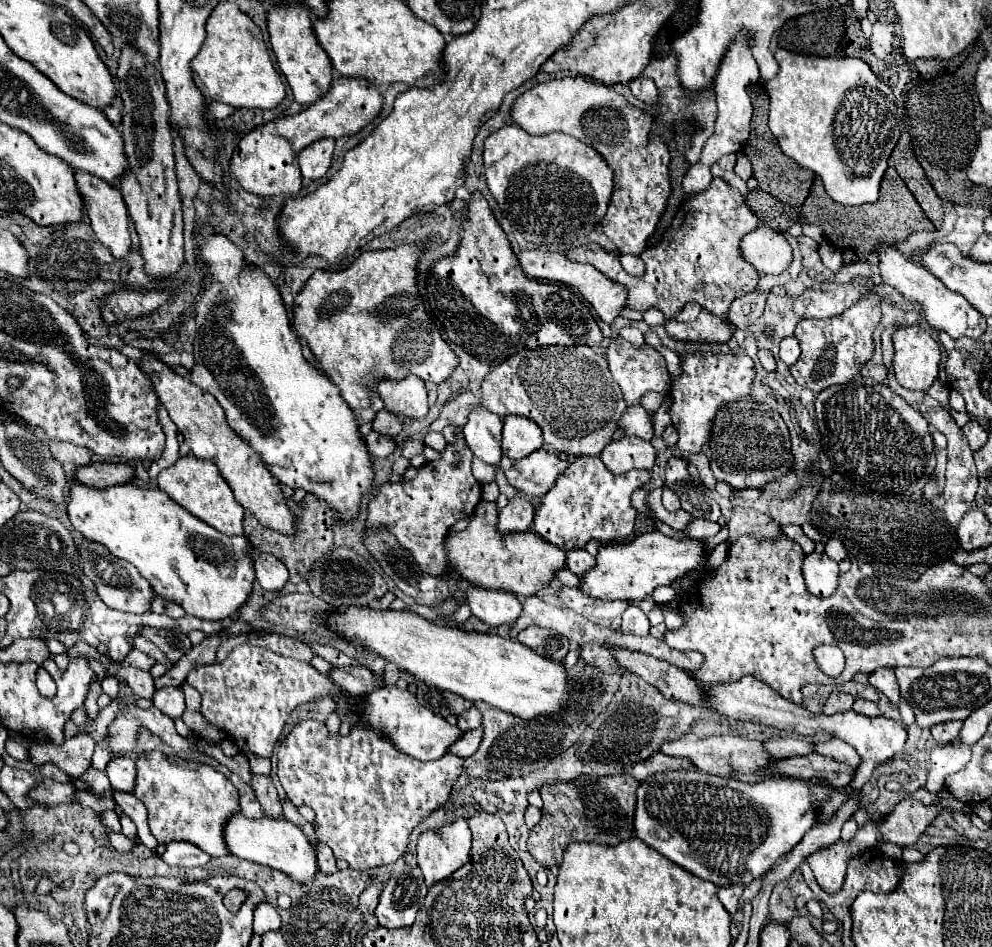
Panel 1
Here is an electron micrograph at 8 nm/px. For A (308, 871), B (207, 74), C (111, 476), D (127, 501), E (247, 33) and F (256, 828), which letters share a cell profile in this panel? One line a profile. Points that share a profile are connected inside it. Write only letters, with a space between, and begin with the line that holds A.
A F
B E
C
D

